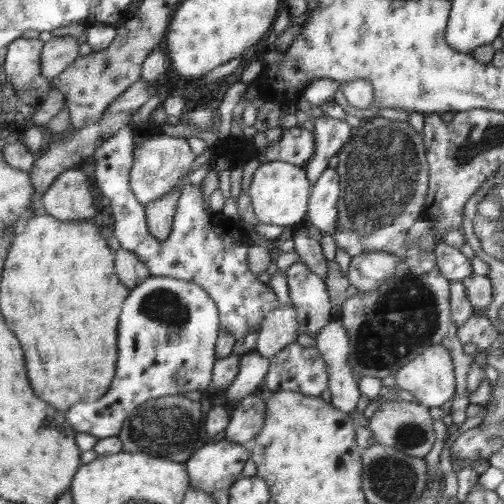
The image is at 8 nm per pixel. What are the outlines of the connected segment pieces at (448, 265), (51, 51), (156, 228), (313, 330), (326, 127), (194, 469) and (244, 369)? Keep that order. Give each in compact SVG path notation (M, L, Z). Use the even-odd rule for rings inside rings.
M443 240L434 253L442 274L450 282L462 281L473 275L472 256L465 256L460 248L452 247L452 244L446 244Z
M70 36L51 37L43 43L42 71L50 83L79 57L78 46L77 39Z
M189 174L182 178L179 186L171 194L164 195L152 203L145 204L147 228L152 236L164 240L174 228L174 218L178 210L179 196L183 192L184 184L189 182Z
M302 262L293 263L286 274L299 332L318 335L330 322L330 298L324 280Z
M323 115L315 120L314 132L316 135L316 152L312 156L312 160L309 160L308 165L304 166L312 184L329 167L330 158L348 142L354 133L354 129L345 120Z
M222 440L205 444L190 460L184 462L187 472L190 474L191 486L213 494L215 490L222 490L228 486L234 486L234 482L240 478L244 462L250 458L245 444L238 444Z
M252 351L241 355L238 375L225 390L224 398L229 405L232 400L244 400L260 390L260 384L270 371L270 361Z

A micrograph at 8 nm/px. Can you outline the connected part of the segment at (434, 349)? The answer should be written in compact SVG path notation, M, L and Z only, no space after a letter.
M443 345L428 347L422 354L415 356L411 363L400 368L394 376L395 384L401 390L408 391L414 395L416 402L428 409L442 407L452 398L454 388L458 388L458 380L454 374L454 362L452 352Z

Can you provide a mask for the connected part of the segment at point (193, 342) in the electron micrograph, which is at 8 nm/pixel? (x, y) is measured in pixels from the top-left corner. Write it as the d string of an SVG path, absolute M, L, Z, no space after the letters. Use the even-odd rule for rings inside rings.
M150 275L138 287L131 289L122 306L119 319L119 365L115 379L107 395L96 402L80 402L72 406L66 416L72 422L76 434L87 433L98 439L118 436L125 420L137 407L151 399L160 399L167 395L181 395L185 392L204 390L210 386L212 366L217 356L214 352L218 338L218 312L213 297L199 284L189 280L180 280L172 276Z

